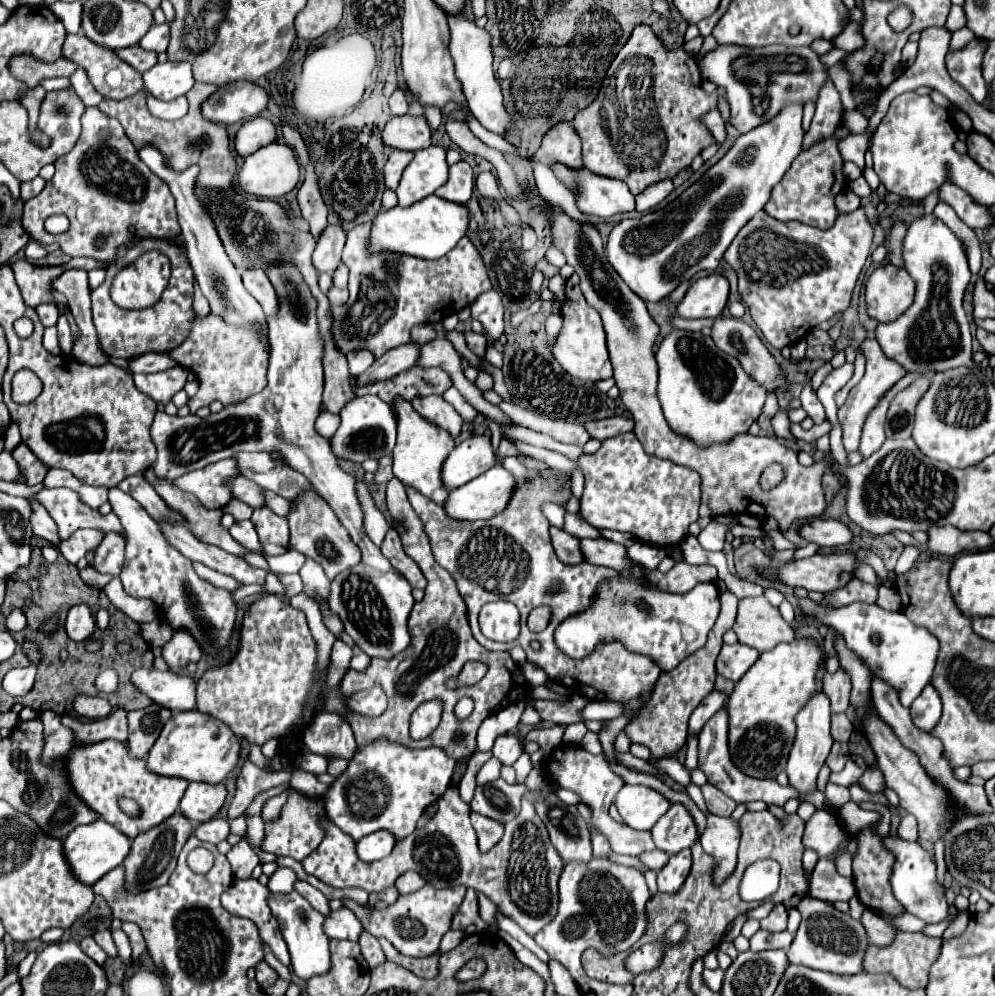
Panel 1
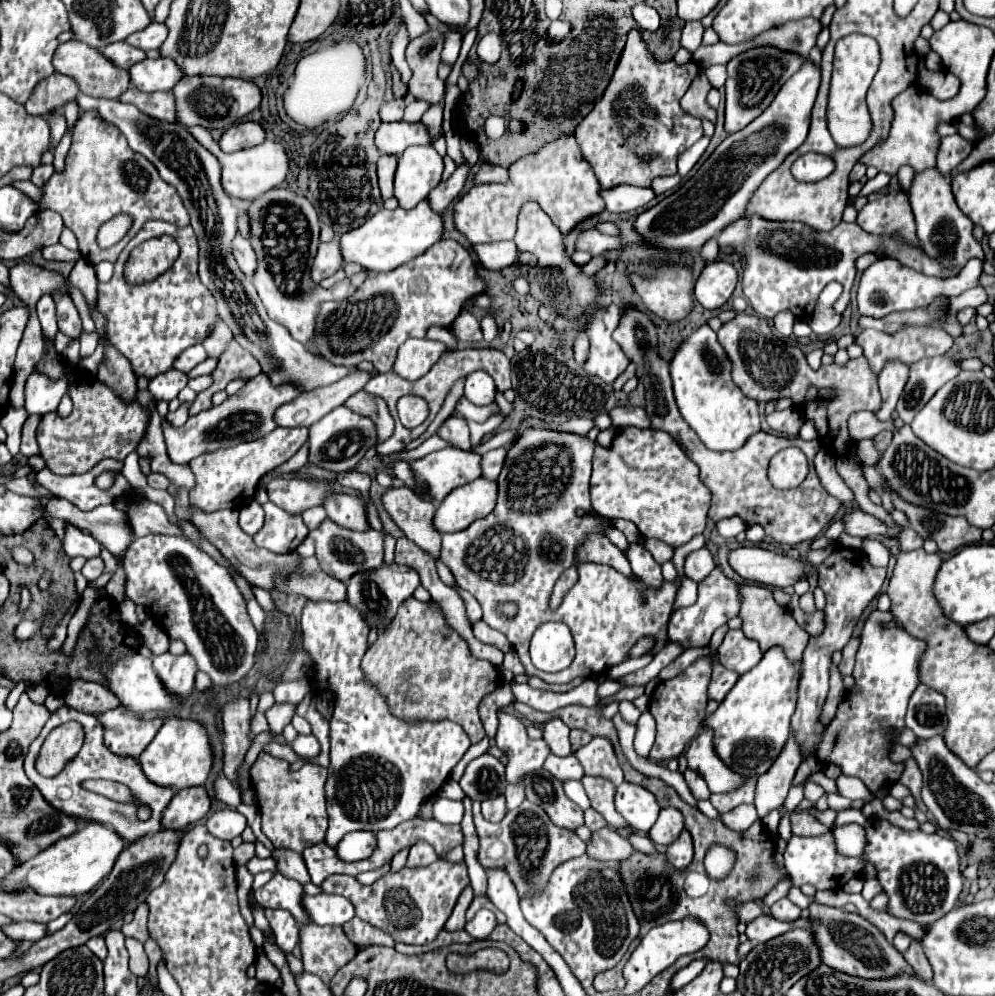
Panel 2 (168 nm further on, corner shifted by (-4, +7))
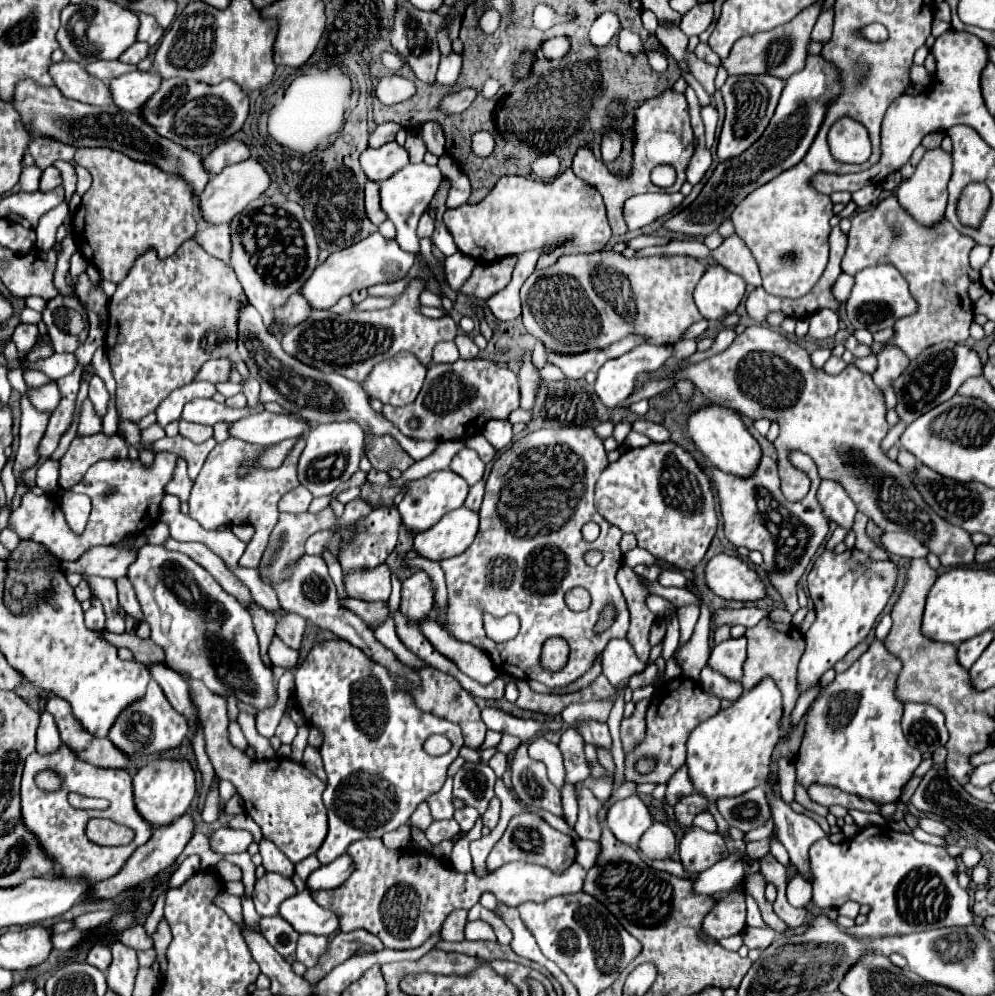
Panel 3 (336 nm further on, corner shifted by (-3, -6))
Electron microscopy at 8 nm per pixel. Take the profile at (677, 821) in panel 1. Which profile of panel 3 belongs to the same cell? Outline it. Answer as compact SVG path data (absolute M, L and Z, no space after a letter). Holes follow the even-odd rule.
M655 822L639 842L639 848L649 858L671 858L671 854L677 848L677 840L673 830L667 824Z

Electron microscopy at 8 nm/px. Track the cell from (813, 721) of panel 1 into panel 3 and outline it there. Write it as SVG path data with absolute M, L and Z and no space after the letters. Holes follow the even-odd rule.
M857 548L843 554L823 552L815 560L813 570L807 576L807 588L815 604L817 620L805 634L807 648L797 670L799 694L817 688L821 676L833 668L835 662L839 662L851 648L865 640L893 592L895 578L897 568L893 562L875 562Z

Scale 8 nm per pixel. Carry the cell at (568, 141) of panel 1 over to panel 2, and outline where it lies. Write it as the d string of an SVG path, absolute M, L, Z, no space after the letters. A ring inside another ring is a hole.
M564 135L542 147L538 153L518 159L508 167L508 173L510 177L506 183L474 185L454 203L454 225L470 243L514 239L518 213L528 201L536 201L562 235L568 235L574 227L578 227L578 223L606 209L604 199L600 197L600 183L592 167L582 159L574 137Z

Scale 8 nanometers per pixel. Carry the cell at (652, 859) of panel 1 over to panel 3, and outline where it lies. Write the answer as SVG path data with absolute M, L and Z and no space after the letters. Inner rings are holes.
M578 839L575 841L575 848L577 848L577 858L575 858L575 860L577 860L585 870L593 868L593 864L595 864L599 852L601 852L599 842Z

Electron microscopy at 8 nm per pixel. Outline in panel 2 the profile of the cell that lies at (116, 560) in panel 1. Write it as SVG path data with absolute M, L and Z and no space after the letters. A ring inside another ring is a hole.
M88 559L86 565L82 567L82 575L86 577L86 581L94 581L96 577L102 575L104 569L104 561L102 559Z

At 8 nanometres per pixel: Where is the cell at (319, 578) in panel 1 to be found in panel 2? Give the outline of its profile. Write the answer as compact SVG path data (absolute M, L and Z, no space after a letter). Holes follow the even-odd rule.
M308 601L304 611L302 611L302 633L304 633L304 639L302 639L302 647L304 651L308 653L308 657L312 659L312 669L310 669L310 679L312 679L312 687L314 691L328 691L334 695L334 713L332 713L332 719L330 719L330 767L328 767L328 781L326 781L326 803L328 803L328 815L330 815L330 827L326 831L326 837L324 837L324 843L330 845L330 847L336 847L336 843L350 831L382 831L382 829L392 829L408 819L414 819L422 801L426 801L428 797L436 795L438 789L442 787L442 783L448 779L452 767L460 761L460 757L466 753L466 749L470 747L470 739L468 735L462 731L462 727L458 723L452 723L448 719L444 721L416 721L416 723L410 723L406 719L400 719L400 717L394 717L390 713L390 707L388 707L388 701L386 697L380 693L380 689L376 685L372 685L366 675L362 673L362 667L360 667L360 661L364 657L364 653L368 651L368 623L364 621L362 613L348 605L348 603L330 603L330 601Z

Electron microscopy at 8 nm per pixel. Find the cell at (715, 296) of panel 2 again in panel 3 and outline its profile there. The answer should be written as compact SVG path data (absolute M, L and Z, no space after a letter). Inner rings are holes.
M709 266L695 288L695 304L707 320L723 318L739 306L745 294L745 280L721 266Z

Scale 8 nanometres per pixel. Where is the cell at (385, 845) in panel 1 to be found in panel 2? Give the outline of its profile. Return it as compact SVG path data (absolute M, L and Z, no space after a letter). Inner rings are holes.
M354 831L354 833L346 833L342 837L342 841L336 845L336 855L342 861L360 861L366 859L368 855L372 855L376 847L376 837L370 831Z

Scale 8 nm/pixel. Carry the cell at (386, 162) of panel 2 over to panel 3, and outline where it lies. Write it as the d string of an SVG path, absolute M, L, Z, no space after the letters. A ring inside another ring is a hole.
M367 182L365 184L365 208L369 220L379 226L383 220L387 220L385 212L381 212L381 198L379 198L379 184L377 182Z

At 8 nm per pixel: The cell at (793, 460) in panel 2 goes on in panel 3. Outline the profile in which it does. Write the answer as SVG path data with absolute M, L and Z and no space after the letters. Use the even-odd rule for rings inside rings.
M749 326L721 354L676 370L678 364L695 352L694 339L675 342L673 356L661 370L641 376L635 392L647 382L664 378L665 368L673 369L674 385L681 378L689 378L709 400L735 408L751 420L769 418L781 426L775 448L779 454L781 492L789 502L799 502L809 492L807 474L789 462L789 452L801 450L815 460L819 476L839 482L853 498L857 510L867 514L883 532L909 532L917 536L917 540L927 544L929 552L939 556L941 564L947 568L971 564L975 560L977 548L971 542L971 536L963 528L945 522L933 510L923 508L925 502L911 484L907 472L881 452L879 444L889 430L885 420L887 408L871 374L861 372L855 364L849 364L837 376L815 370L805 348L787 340L783 334L773 332L769 326Z

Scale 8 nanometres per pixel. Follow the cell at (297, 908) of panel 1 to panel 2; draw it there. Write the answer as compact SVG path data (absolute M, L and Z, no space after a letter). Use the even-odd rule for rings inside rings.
M274 873L274 877L262 889L256 891L256 901L262 903L264 907L286 909L294 915L294 919L300 925L304 925L310 919L306 919L306 913L302 913L302 907L298 903L298 895L304 895L302 885L298 881Z

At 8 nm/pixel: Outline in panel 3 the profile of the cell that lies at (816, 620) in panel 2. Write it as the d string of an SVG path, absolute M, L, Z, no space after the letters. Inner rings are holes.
M793 452L791 460L793 466L807 472L807 476L811 478L809 496L805 496L799 502L787 502L783 498L779 490L777 462L769 456L763 456L761 464L757 466L757 472L753 472L753 476L747 478L721 472L719 468L713 468L709 464L705 464L703 470L707 476L713 476L713 484L717 488L725 538L733 546L745 546L749 550L759 550L763 554L769 580L785 600L787 612L793 614L799 608L795 594L797 582L805 572L807 564L811 562L811 558L815 556L817 548L823 544L829 532L829 518L823 514L823 506L817 500L817 488L821 484L821 478L817 474L815 462L803 452Z

